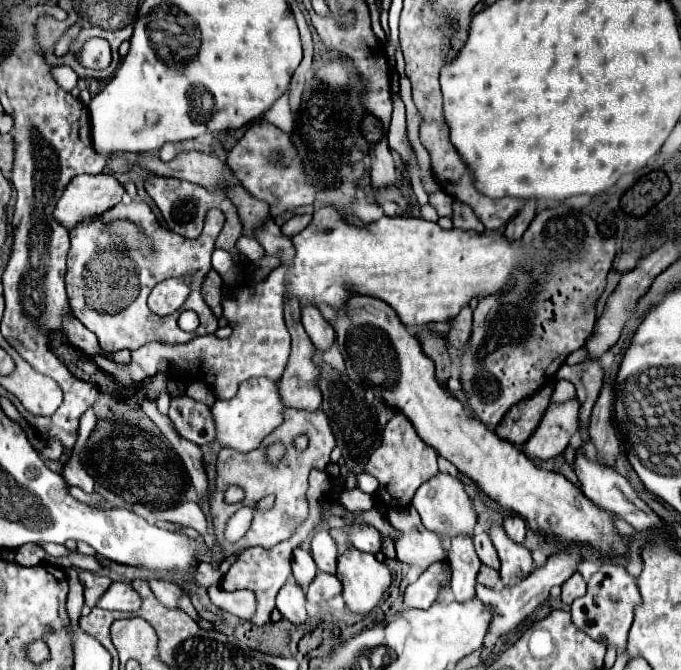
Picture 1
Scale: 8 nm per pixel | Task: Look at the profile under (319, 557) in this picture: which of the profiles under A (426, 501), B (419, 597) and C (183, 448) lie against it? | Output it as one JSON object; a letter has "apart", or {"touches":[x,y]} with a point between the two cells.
{"A":"apart","B":"apart","C":"apart"}

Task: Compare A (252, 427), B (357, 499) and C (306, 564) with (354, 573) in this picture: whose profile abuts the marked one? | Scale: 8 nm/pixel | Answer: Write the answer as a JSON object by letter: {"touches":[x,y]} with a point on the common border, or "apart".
{"A":"apart","B":"apart","C":"apart"}

